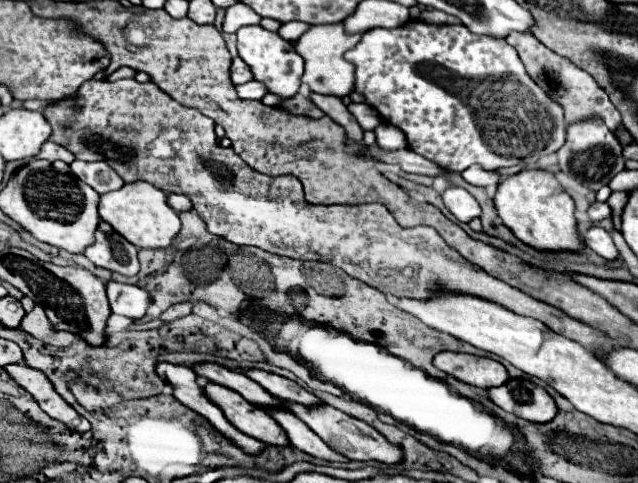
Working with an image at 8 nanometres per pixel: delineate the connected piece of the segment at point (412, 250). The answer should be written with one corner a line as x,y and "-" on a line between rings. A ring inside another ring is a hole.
91,79
81,85
79,97
85,99
83,109
75,109
75,99
63,99
43,111
53,127
51,137
81,161
107,161
125,183
147,181
165,193
187,195
193,201
195,211
207,223
207,229
217,237
291,259
331,263
385,295
429,299
439,287
449,293
479,295
481,299
491,299
501,307
509,307
509,311
515,311
517,315
537,319
551,327
551,331
567,335
567,339
577,341
591,351
609,353
613,349
611,337
575,321
557,307
541,303
491,277
481,267
463,259
435,229
425,225
403,229
381,203
307,203
297,177
267,177
251,169
233,149
219,147
215,123
209,117
177,103
155,83
139,83
135,79
119,79
115,83
-
67,121
71,121
73,127
65,127
-
165,129
177,129
183,145
173,157
159,159
151,155
149,143

